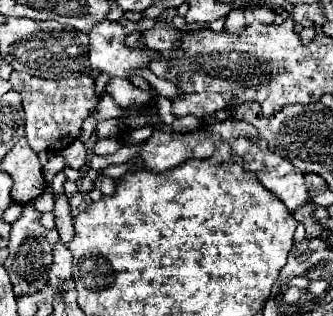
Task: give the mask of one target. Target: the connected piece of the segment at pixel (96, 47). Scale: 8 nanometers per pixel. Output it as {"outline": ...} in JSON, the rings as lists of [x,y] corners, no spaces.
{"outline":[[[98,22],[90,34],[90,66],[98,70],[96,84],[102,88],[110,78],[128,78],[134,68],[148,68],[152,50],[136,50],[124,44],[124,28],[118,22]]]}

